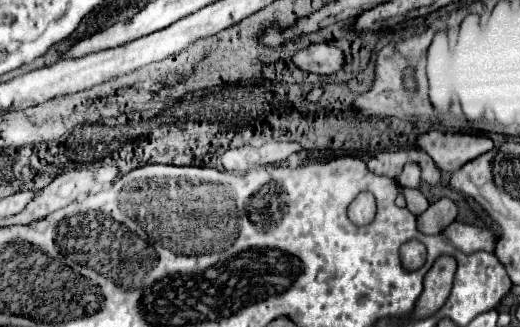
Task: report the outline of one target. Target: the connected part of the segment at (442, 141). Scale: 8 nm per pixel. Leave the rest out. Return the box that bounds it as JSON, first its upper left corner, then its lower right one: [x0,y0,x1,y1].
[418,130,492,172]

